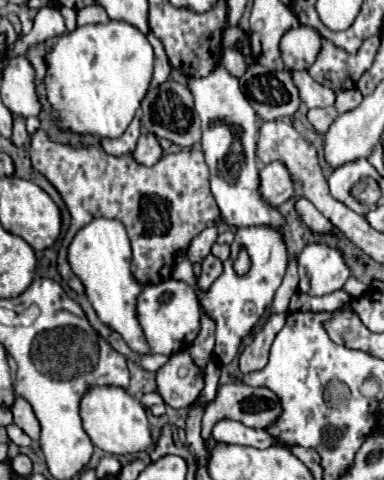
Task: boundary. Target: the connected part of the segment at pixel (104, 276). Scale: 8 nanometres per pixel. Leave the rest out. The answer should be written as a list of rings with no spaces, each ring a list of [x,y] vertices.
[[[96,218],[78,234],[74,236],[70,248],[68,248],[68,262],[72,266],[72,272],[82,280],[86,288],[86,296],[92,302],[98,318],[116,330],[124,342],[132,348],[136,354],[150,354],[150,346],[144,338],[144,332],[140,330],[140,324],[136,322],[136,294],[144,286],[136,282],[130,274],[130,242],[124,226],[110,218]]]

